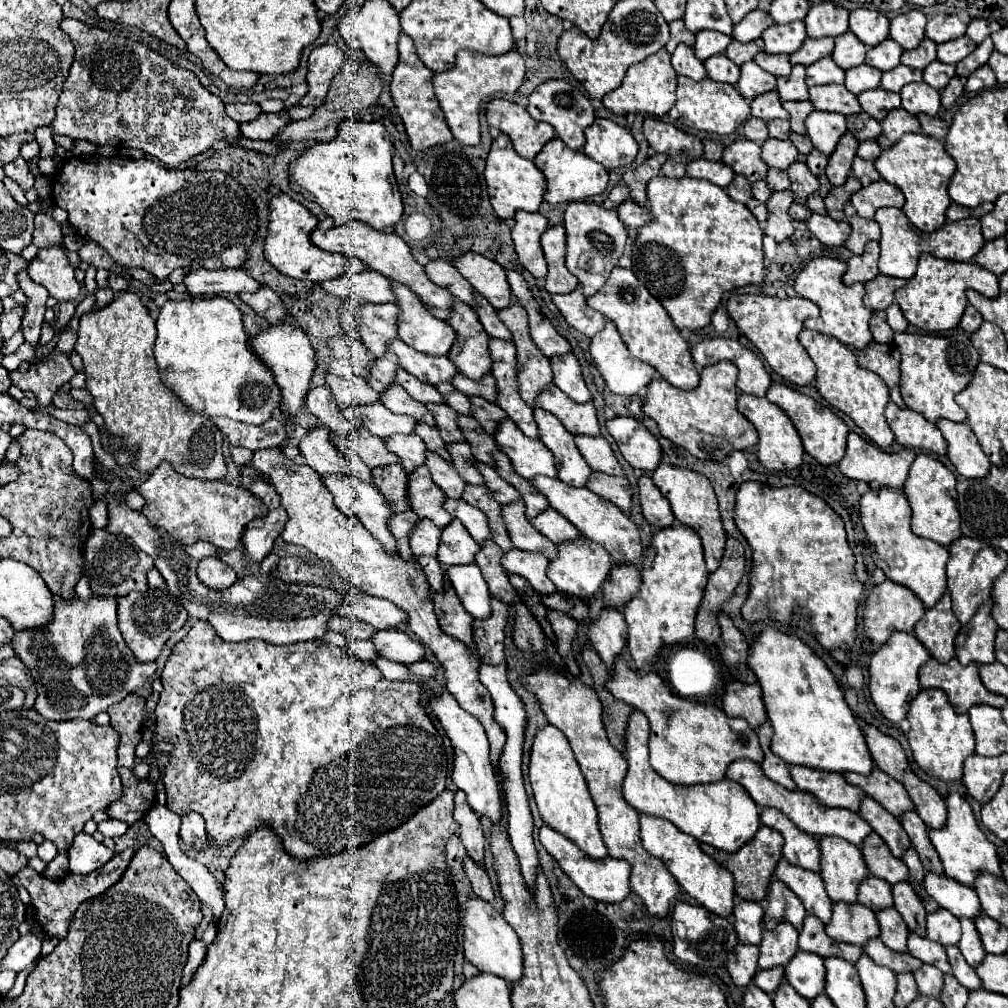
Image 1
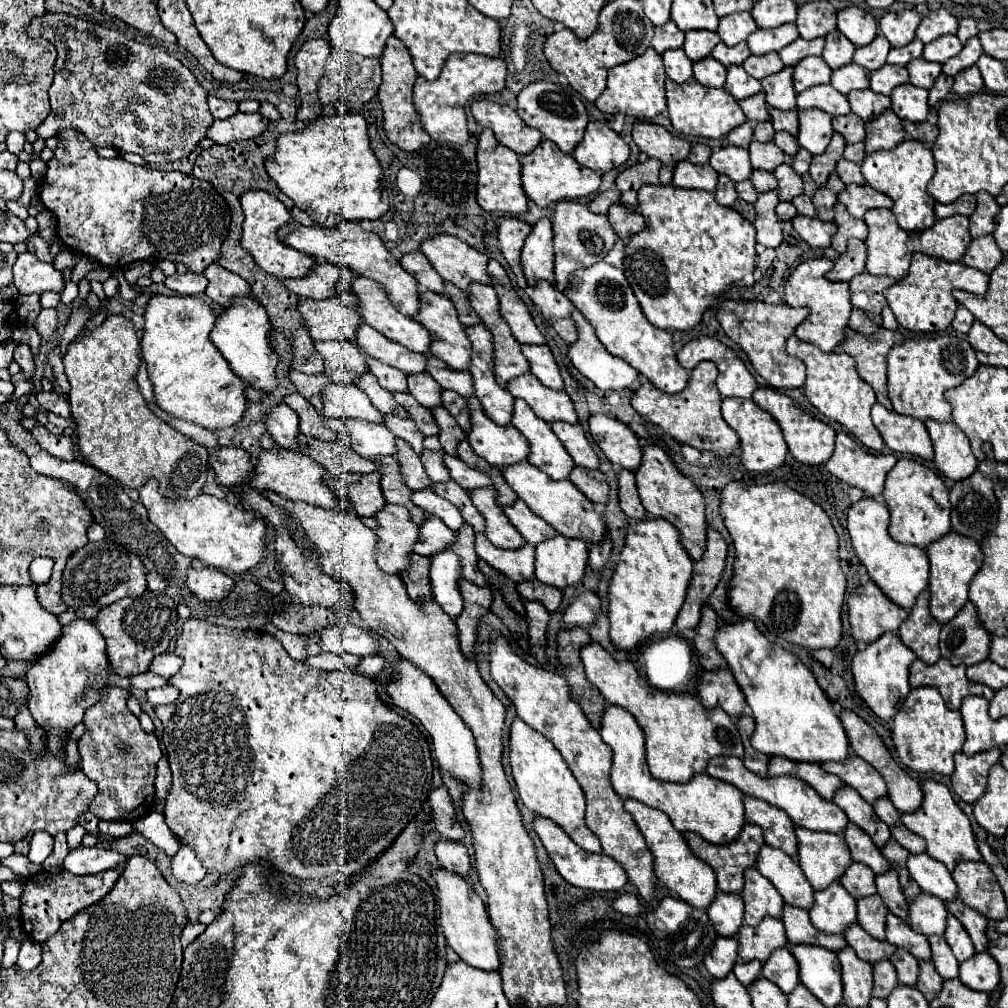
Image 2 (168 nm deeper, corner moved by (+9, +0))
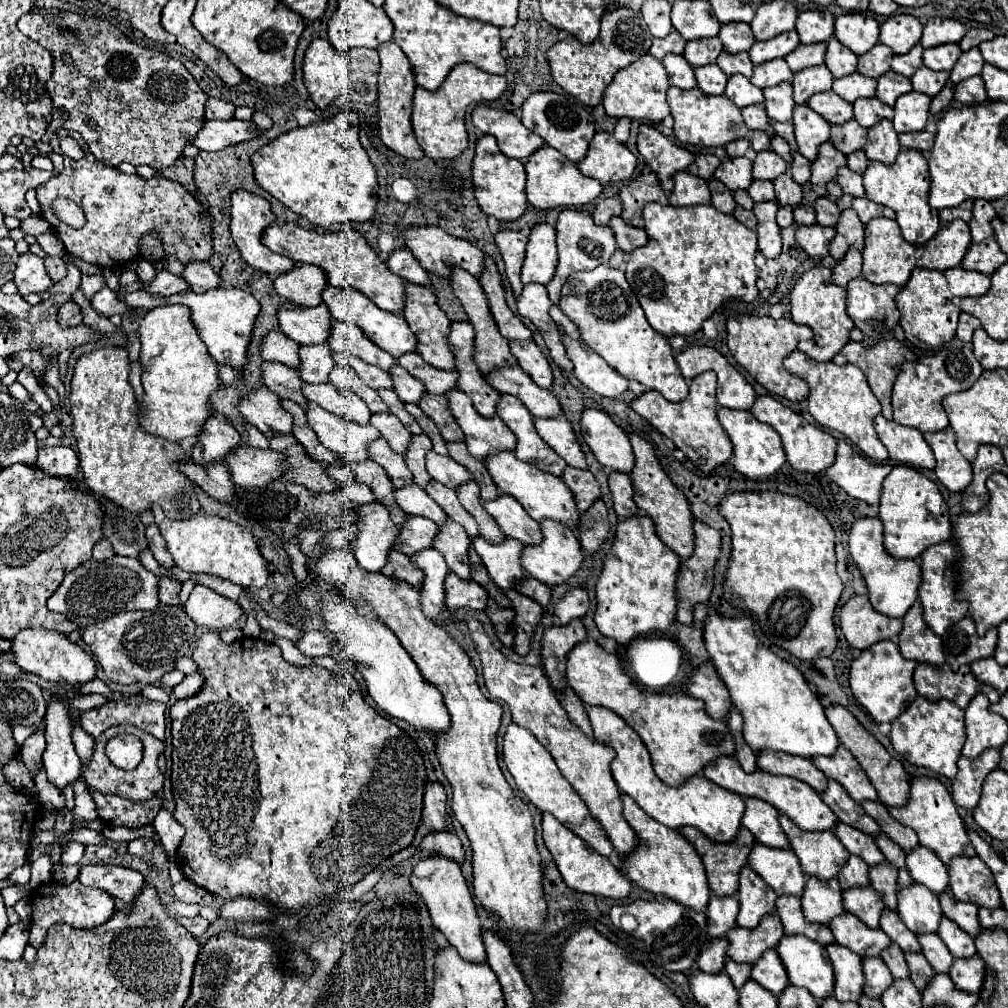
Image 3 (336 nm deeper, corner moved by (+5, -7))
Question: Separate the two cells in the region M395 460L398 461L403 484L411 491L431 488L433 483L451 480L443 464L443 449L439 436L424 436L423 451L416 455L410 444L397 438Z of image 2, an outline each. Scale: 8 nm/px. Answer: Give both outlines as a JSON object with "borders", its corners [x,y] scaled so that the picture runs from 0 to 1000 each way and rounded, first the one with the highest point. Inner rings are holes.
{"borders":[[[[421,433],[420,447],[416,450],[423,472],[429,479],[447,476],[446,468],[439,460],[439,445],[436,439],[436,433]]],[[[394,435],[392,441],[392,456],[395,457],[400,480],[408,487],[428,484],[430,479],[423,472],[420,461],[416,458],[416,451],[411,449],[407,440]]]]}

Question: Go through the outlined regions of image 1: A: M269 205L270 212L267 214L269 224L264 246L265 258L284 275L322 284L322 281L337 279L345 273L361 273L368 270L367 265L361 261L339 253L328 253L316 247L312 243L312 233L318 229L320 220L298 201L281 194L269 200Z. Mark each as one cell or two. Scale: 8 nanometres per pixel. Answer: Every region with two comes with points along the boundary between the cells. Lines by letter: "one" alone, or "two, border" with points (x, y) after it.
A: one

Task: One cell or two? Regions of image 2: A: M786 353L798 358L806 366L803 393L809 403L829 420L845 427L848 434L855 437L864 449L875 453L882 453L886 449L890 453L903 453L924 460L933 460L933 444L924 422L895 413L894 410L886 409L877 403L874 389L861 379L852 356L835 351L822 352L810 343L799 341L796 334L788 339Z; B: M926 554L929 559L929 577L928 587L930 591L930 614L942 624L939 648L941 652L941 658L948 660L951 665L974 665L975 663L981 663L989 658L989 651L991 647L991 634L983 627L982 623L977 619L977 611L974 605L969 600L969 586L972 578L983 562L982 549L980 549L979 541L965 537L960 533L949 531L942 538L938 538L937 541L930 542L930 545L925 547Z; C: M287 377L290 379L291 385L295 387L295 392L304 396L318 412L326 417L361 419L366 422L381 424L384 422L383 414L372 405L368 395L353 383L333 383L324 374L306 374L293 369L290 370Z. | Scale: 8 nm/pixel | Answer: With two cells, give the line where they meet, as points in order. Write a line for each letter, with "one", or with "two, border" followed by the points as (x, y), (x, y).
A: two, border (876, 402), (871, 407), (870, 418), (885, 448)
B: two, border (969, 600), (955, 613), (942, 624)
C: two, border (332, 383), (325, 386), (319, 395), (322, 412)

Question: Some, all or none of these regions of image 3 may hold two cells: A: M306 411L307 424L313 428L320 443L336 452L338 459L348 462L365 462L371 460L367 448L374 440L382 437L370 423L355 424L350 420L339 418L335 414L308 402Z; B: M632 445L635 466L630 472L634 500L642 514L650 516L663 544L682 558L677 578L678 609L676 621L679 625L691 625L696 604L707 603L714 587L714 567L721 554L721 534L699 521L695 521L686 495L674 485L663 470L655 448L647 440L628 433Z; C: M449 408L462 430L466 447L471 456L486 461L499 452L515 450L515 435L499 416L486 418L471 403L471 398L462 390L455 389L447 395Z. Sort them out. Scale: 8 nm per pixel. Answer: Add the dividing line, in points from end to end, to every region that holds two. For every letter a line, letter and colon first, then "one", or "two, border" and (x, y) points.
A: one
B: two, border (695, 521), (693, 523), (693, 552), (682, 560)
C: one

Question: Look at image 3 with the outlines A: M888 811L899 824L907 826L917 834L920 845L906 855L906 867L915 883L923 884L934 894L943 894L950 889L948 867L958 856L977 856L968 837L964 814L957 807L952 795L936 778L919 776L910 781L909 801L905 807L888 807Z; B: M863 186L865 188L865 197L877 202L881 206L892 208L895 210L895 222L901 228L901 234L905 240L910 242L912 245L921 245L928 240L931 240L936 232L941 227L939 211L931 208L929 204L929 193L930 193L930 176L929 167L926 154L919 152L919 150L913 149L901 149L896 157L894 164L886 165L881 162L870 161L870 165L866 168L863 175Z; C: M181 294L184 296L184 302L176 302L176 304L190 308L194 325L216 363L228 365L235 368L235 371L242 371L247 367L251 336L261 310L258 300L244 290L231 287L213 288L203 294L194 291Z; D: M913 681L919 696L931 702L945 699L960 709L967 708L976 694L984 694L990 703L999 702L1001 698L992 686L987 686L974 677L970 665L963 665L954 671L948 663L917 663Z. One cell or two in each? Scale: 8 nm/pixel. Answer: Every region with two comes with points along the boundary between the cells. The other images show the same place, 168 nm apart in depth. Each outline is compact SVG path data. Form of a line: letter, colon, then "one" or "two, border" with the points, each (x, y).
A: two, border (920, 845), (927, 847), (946, 865)
B: one
C: one
D: one

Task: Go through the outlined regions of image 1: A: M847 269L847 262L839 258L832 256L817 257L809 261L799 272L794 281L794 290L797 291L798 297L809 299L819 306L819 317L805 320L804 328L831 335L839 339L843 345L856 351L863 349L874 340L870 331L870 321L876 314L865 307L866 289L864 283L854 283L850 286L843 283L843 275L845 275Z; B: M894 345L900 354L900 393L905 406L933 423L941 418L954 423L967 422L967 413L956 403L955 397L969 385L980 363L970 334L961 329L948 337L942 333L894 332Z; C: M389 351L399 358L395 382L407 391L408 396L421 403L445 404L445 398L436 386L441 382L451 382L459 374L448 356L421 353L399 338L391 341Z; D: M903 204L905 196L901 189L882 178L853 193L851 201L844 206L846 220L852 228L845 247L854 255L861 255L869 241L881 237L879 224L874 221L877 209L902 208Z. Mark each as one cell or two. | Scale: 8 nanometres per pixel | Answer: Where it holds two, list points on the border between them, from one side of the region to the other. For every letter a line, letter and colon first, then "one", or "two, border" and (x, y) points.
A: one
B: one
C: two, border (398, 366), (404, 368), (420, 380), (435, 386)
D: two, border (850, 201), (861, 216), (873, 218)

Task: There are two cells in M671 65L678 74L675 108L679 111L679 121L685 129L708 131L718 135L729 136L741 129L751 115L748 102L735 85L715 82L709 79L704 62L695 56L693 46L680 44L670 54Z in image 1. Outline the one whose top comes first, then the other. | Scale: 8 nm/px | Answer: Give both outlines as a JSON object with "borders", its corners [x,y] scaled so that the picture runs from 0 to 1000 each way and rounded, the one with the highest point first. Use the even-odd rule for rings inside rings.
{"borders":[[[[673,45],[670,51],[665,54],[665,61],[673,75],[685,76],[689,80],[702,76],[698,62],[691,59],[688,46]]],[[[678,74],[672,77],[670,107],[674,110],[674,120],[680,128],[702,130],[712,134],[723,135],[735,128],[745,114],[742,101],[729,84],[709,81],[707,78],[689,80]]]]}

